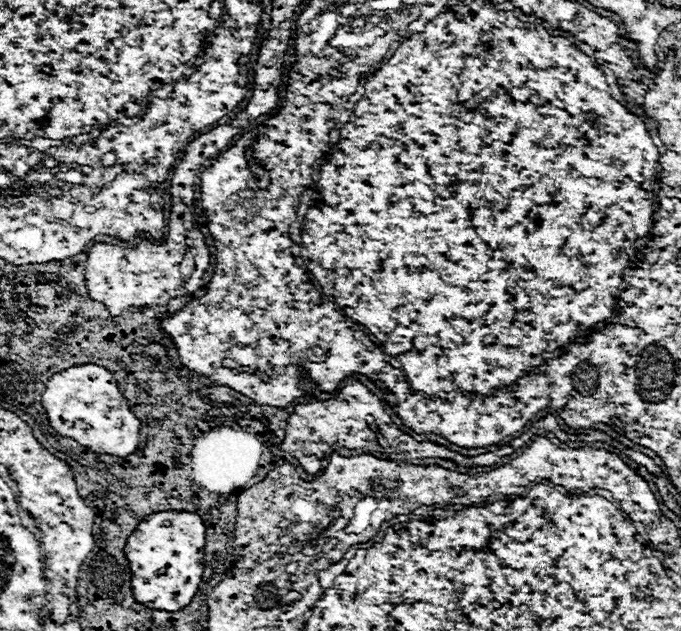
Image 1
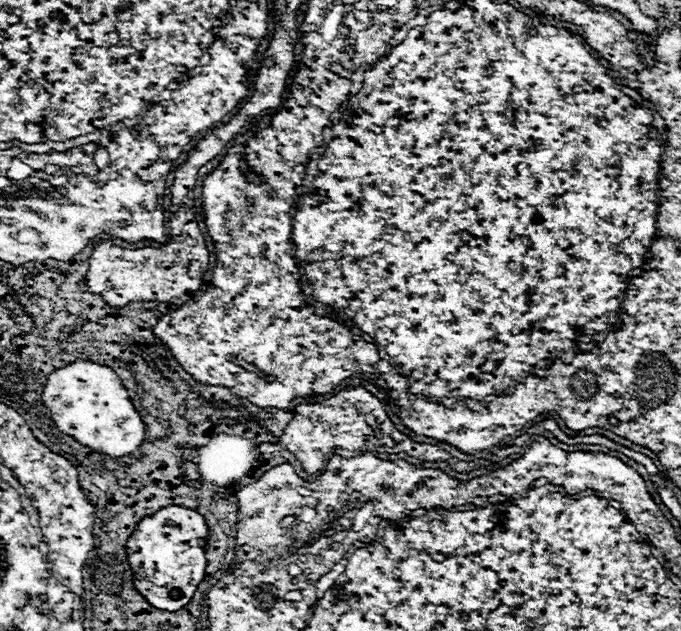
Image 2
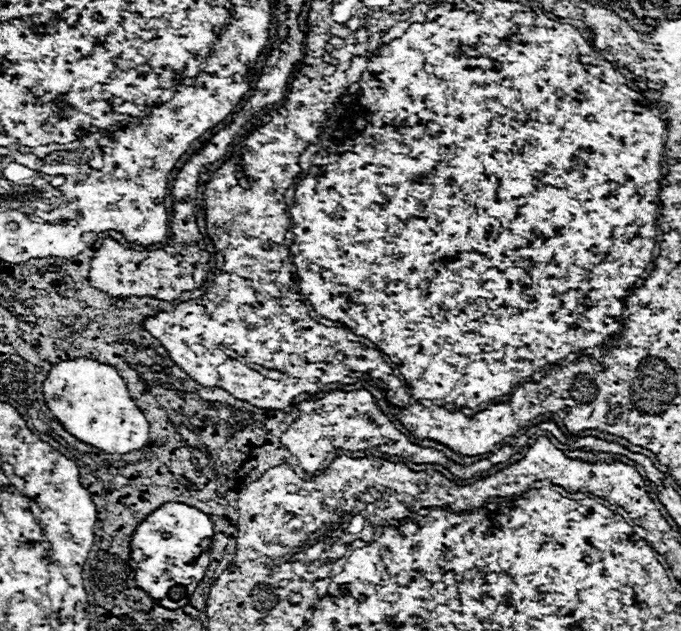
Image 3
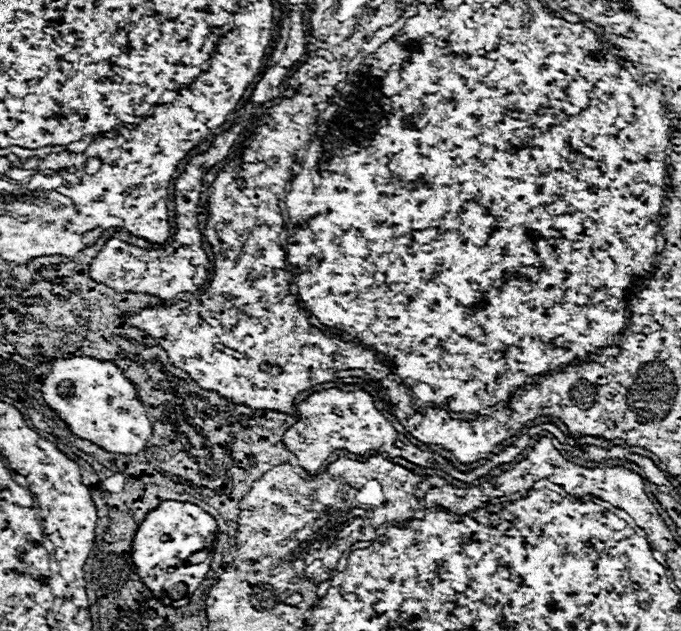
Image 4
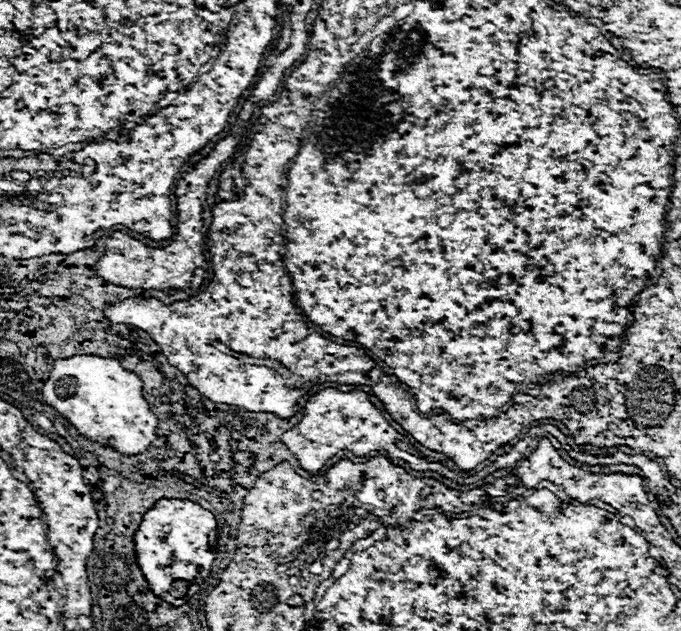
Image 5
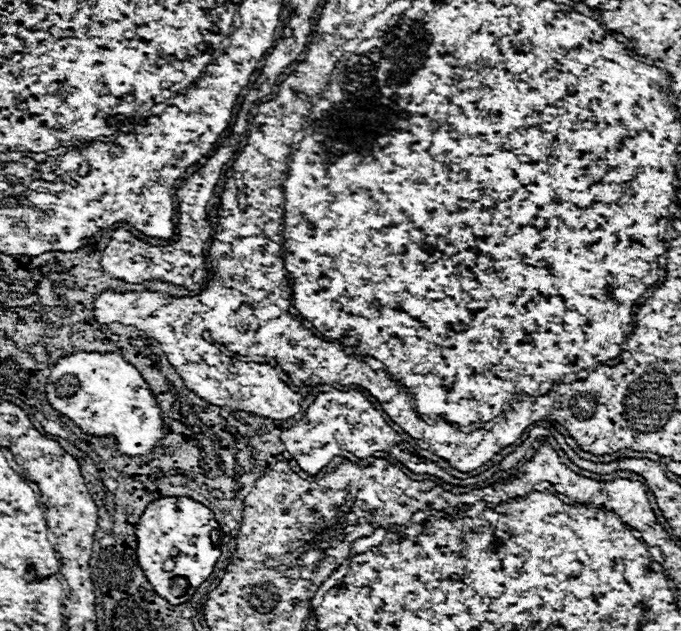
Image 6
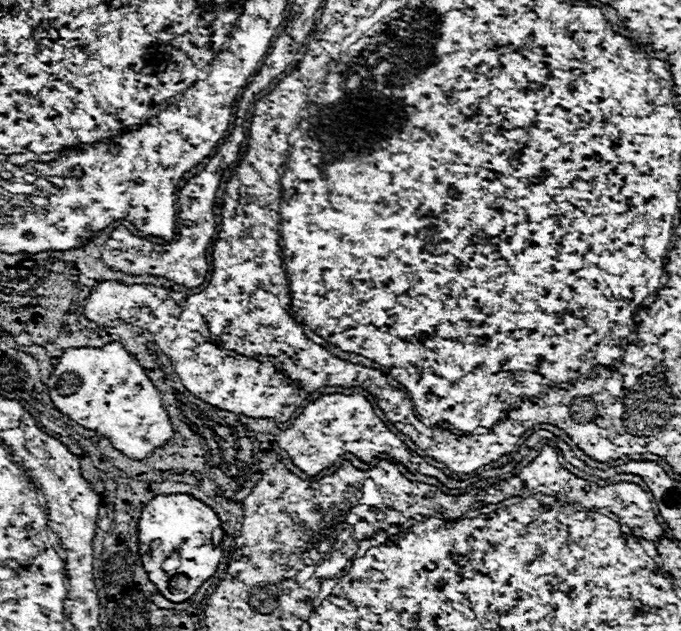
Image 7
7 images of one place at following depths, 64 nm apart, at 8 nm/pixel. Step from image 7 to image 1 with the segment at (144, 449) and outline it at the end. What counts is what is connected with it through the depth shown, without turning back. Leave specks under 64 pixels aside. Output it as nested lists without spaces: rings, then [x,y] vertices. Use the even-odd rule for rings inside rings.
[[[80,364],[56,372],[46,382],[42,406],[46,408],[50,426],[60,436],[68,436],[96,454],[128,456],[140,444],[140,420],[122,396],[114,374],[102,366]]]

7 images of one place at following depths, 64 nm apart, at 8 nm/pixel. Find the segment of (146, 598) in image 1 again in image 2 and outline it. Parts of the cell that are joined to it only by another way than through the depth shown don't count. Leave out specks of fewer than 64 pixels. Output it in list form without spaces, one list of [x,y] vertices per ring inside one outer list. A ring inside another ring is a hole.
[[[170,504],[152,516],[146,516],[132,532],[126,544],[128,562],[134,572],[134,586],[150,604],[154,604],[160,610],[180,610],[184,608],[190,598],[196,592],[196,586],[204,578],[206,568],[206,556],[204,548],[198,544],[202,538],[208,536],[208,524],[202,514],[196,510]],[[178,588],[182,592],[182,598],[174,600],[170,592]]]

